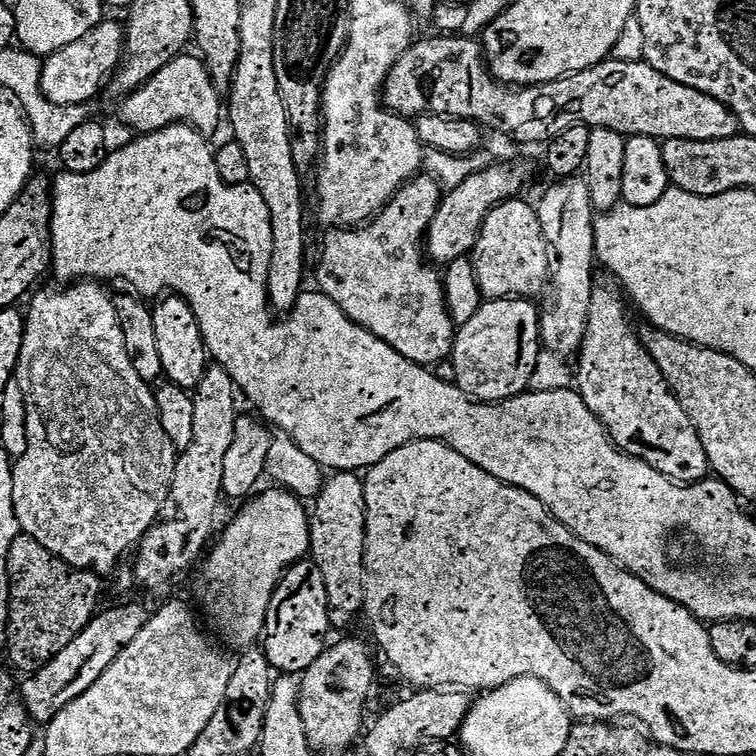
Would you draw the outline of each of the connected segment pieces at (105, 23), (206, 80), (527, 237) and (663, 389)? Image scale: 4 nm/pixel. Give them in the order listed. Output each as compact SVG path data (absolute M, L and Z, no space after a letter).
M101 19L89 30L85 36L62 46L62 50L52 52L49 56L43 57L40 66L40 95L44 96L50 102L58 106L78 106L79 104L87 105L88 100L92 100L100 92L100 87L105 87L106 81L115 73L120 66L120 61L124 54L124 24Z
M199 55L176 56L141 88L123 97L120 116L133 128L133 133L147 134L168 128L172 124L189 124L205 134L222 124L222 98L208 76L208 68Z
M509 202L506 204L500 204L497 206L495 212L492 212L486 221L485 228L480 232L480 238L478 241L478 250L471 253L470 259L474 266L474 276L480 277L480 290L481 293L486 294L488 300L506 300L509 298L532 298L535 297L535 292L545 291L546 285L550 280L550 264L546 259L546 245L544 242L544 235L542 234L542 226L540 225L540 219L536 213L536 208L533 205L520 204L521 202Z
M613 288L592 289L590 314L578 353L580 368L578 364L574 372L575 387L621 452L654 466L678 484L694 484L710 472L702 438L670 390L658 362L641 346L637 329L628 325L621 293Z

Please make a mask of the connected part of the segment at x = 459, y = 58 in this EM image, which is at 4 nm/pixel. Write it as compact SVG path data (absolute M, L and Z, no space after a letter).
M436 34L434 36L436 37L434 37L433 40L417 39L406 50L406 54L402 54L398 58L398 62L394 62L394 66L384 80L384 87L382 89L382 103L389 112L394 112L396 115L405 118L415 118L425 114L431 114L434 116L457 116L463 120L475 120L477 124L483 126L485 129L497 128L502 135L509 136L510 139L517 140L520 144L541 143L540 145L543 145L558 134L562 134L562 130L566 130L575 124L587 124L591 129L609 128L611 132L618 132L625 138L630 136L649 136L650 138L654 138L661 142L665 140L697 140L698 142L710 142L711 140L730 138L740 132L740 123L736 120L736 115L734 115L722 102L718 102L718 98L710 98L710 94L702 94L702 90L694 90L682 82L674 82L674 78L666 78L666 74L658 74L658 70L654 70L654 66L644 63L643 59L636 61L618 61L609 58L603 60L598 66L587 68L581 72L572 72L569 76L563 76L557 80L533 82L527 86L509 86L500 83L499 80L495 80L491 72L489 72L482 51L482 44L479 39L469 38L463 34Z

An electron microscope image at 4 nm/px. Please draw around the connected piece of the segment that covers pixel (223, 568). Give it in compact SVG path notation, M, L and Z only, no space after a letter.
M268 487L272 488L266 489L264 493L261 491L253 495L243 505L245 508L229 522L228 529L221 534L216 549L212 553L211 551L207 553L208 561L204 564L204 612L208 615L213 630L230 647L238 648L237 650L249 649L263 637L270 598L278 582L284 577L285 570L309 555L312 547L310 516L305 505L286 488Z

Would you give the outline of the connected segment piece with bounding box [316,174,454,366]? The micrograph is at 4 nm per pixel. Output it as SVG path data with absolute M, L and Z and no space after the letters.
M417 174L413 176L397 190L396 195L393 196L367 224L362 224L359 228L338 228L329 231L327 235L325 235L328 237L324 240L324 249L320 252L320 265L316 268L316 280L320 283L319 291L323 293L323 295L331 298L355 324L362 326L366 330L370 330L370 334L374 334L382 342L386 342L386 346L398 350L398 354L402 354L402 358L406 358L415 364L423 364L425 366L436 366L432 364L438 363L439 360L447 361L452 355L452 342L454 339L452 316L449 315L448 307L444 303L444 281L441 273L429 263L425 253L422 251L422 245L425 243L428 234L428 226L438 210L441 199L442 188L440 184L437 183L435 177L427 174Z

